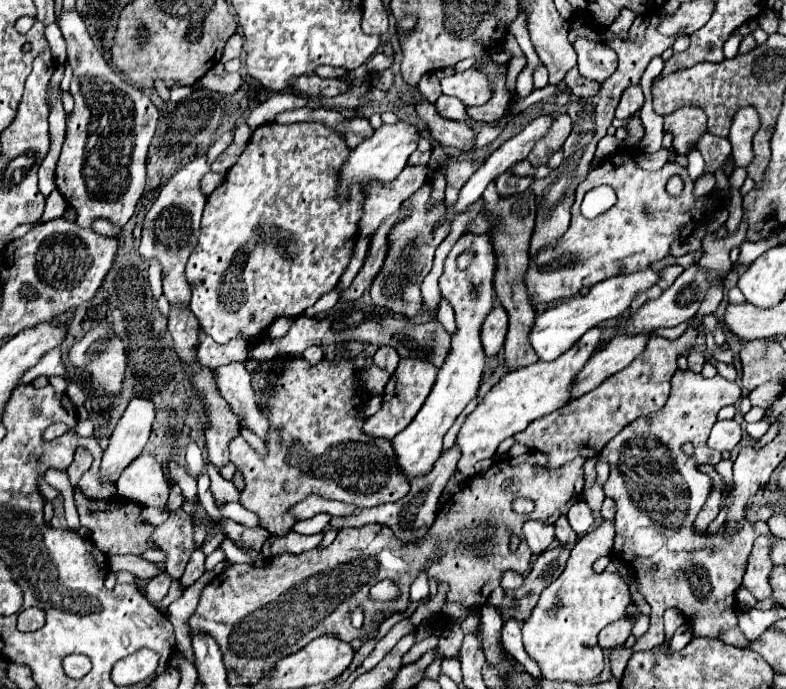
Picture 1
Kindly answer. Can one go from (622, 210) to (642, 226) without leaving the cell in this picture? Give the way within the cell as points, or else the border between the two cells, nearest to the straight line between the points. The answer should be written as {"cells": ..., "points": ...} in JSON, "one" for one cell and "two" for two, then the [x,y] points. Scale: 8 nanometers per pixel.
{"cells":"one","points":[[633,214]]}

